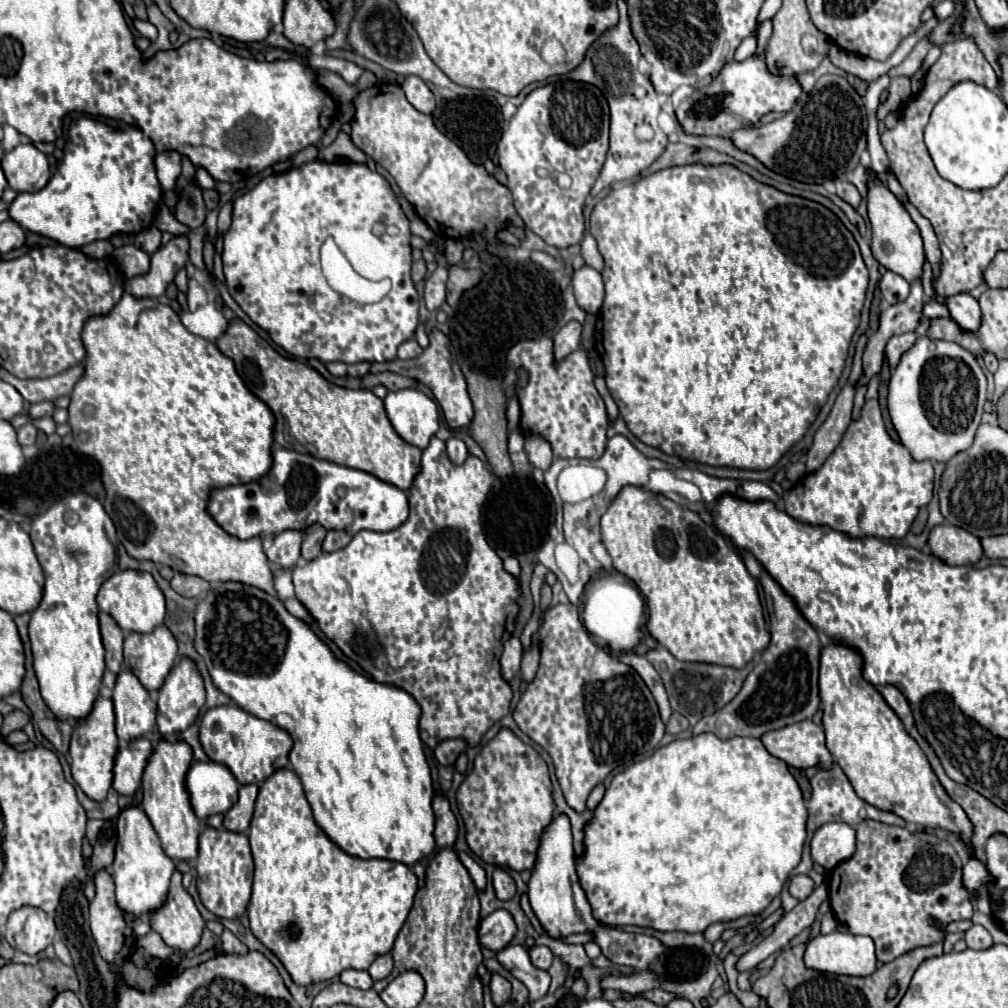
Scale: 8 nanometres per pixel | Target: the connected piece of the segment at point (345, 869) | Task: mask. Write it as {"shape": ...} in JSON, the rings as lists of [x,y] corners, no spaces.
{"shape":[[[277,769],[271,777],[267,777],[263,781],[263,785],[259,787],[259,795],[255,801],[255,813],[247,831],[247,837],[251,841],[251,851],[253,851],[253,859],[255,859],[255,877],[253,877],[253,895],[251,901],[247,905],[247,915],[249,915],[249,923],[251,923],[251,931],[253,935],[269,949],[273,951],[279,961],[283,963],[283,967],[289,971],[289,975],[293,977],[293,981],[297,985],[309,985],[309,983],[317,983],[317,981],[325,981],[325,979],[333,979],[337,977],[341,971],[345,969],[369,969],[369,965],[379,957],[391,951],[393,941],[399,933],[399,929],[403,927],[409,909],[413,907],[413,897],[417,891],[417,875],[413,873],[413,869],[405,863],[397,863],[397,861],[389,861],[389,859],[359,859],[353,855],[347,855],[343,849],[339,849],[325,833],[321,827],[317,827],[313,813],[311,813],[311,805],[303,793],[303,785],[299,781],[299,777],[289,769]]]}

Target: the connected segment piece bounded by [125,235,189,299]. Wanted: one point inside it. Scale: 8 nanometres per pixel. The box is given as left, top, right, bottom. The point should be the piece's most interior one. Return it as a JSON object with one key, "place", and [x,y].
{"place":[165,262]}

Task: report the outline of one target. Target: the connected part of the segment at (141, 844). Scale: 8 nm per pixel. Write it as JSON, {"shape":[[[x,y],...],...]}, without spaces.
{"shape":[[[127,807],[121,811],[117,819],[117,833],[119,833],[117,853],[115,863],[111,865],[117,905],[123,913],[145,919],[165,905],[175,863],[165,855],[151,821],[139,807]]]}

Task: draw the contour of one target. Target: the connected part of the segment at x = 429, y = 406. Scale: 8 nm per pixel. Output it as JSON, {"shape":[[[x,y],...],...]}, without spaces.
{"shape":[[[417,389],[389,391],[383,403],[399,437],[419,449],[425,449],[439,429],[437,405]]]}

